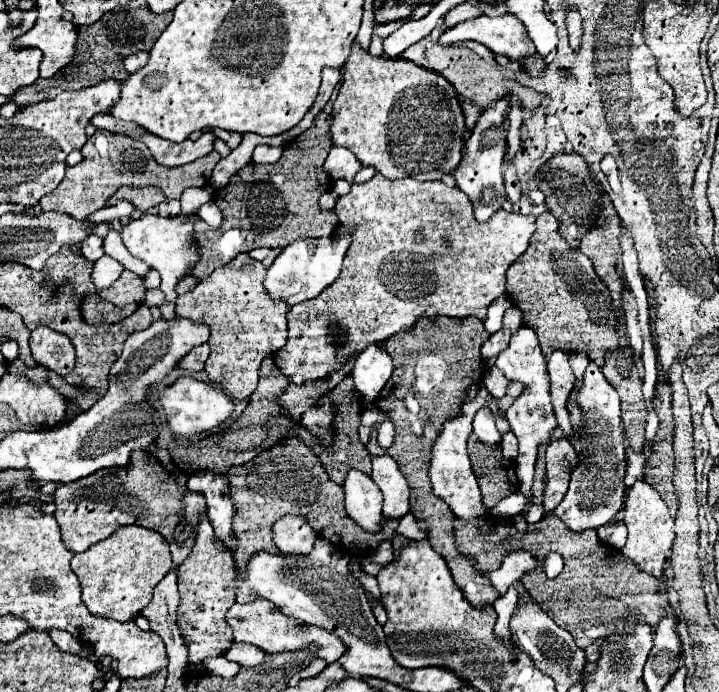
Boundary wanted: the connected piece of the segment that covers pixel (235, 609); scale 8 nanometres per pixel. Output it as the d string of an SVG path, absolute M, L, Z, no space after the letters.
M253 601L253 603L247 603L247 605L235 603L227 611L225 619L233 629L233 641L255 645L255 647L263 649L265 653L311 649L317 657L325 659L327 663L339 661L339 657L345 653L345 643L339 637L335 637L333 633L329 633L325 629L305 625L303 621L297 621L293 617L285 617L281 611L273 609L273 605L269 605L269 601Z

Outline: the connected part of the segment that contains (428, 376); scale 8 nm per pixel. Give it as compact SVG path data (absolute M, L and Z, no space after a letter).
M437 317L437 321L421 321L421 325L415 325L413 329L409 329L409 333L401 333L401 337L391 337L385 343L385 351L391 355L395 369L385 389L377 397L375 407L387 413L387 417L393 421L395 439L389 449L383 449L377 443L377 431L373 429L367 443L371 455L389 455L397 461L397 467L411 489L411 513L415 515L415 519L425 521L431 547L447 561L451 575L457 587L463 591L465 599L477 607L493 605L499 593L491 587L489 579L481 577L477 569L473 569L473 561L469 561L469 557L461 557L461 553L457 553L451 527L455 515L449 505L445 505L445 501L433 495L427 465L433 441L439 437L441 425L459 413L461 403L465 401L467 387L481 381L485 373L479 351L487 339L489 333L477 317Z

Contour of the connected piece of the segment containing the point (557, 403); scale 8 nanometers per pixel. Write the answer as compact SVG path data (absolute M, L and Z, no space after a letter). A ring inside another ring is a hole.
M553 353L549 359L549 379L551 379L551 395L553 395L553 411L559 421L559 427L565 431L565 435L573 435L573 427L569 421L569 411L567 411L567 401L569 393L575 387L575 375L569 365L569 355L567 353Z

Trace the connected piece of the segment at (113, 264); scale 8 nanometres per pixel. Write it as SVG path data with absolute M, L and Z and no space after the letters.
M101 257L99 261L95 261L93 267L93 283L97 283L97 289L105 289L109 287L123 271L123 265L119 261L115 261L113 257Z

